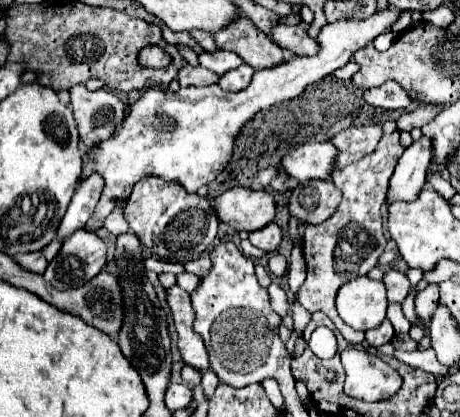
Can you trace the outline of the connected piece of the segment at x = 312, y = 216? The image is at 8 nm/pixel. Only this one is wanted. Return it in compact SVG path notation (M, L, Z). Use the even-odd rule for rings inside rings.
M312 180L298 184L292 190L288 210L300 222L320 224L334 214L340 204L340 198L342 194L332 180Z

